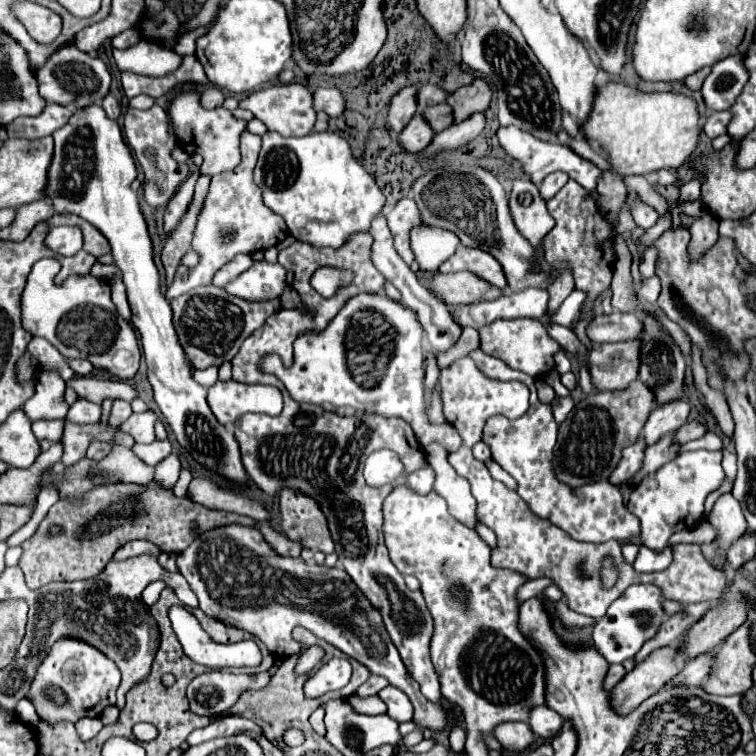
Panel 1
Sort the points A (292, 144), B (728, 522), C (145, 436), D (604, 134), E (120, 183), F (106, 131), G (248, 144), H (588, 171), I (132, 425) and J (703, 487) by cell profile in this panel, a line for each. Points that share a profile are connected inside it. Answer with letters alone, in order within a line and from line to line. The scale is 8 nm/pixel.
A
B
C I
D
E F
G
H
J

